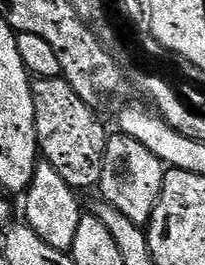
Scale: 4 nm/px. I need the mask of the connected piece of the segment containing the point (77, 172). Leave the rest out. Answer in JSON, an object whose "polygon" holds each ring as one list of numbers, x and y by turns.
{"polygon":[[34,78,30,84,32,104,36,116,36,136,38,137,39,155,61,178,68,180,73,190,85,192,94,190,100,180,100,172,104,168,104,148,108,137,108,129,98,119,98,110,89,106,61,78]]}

